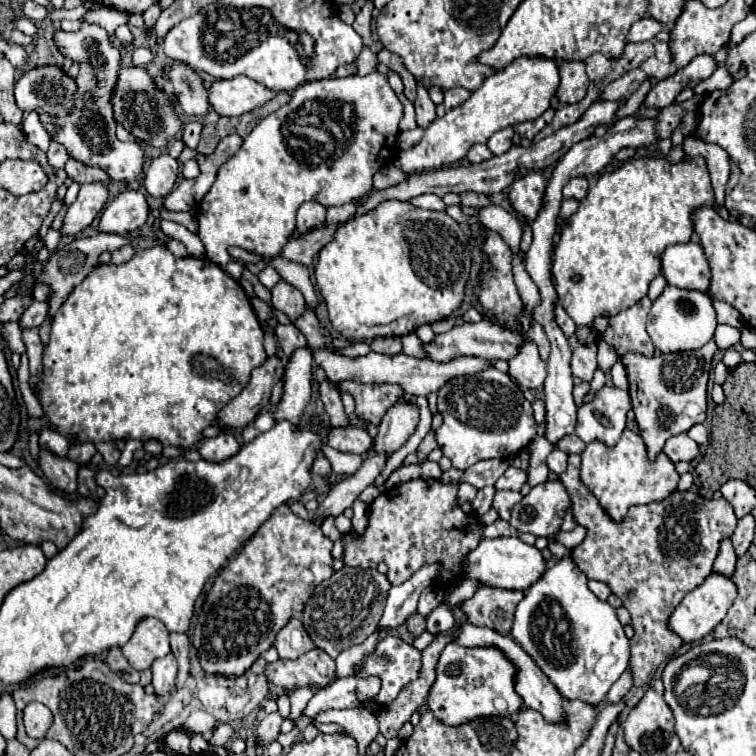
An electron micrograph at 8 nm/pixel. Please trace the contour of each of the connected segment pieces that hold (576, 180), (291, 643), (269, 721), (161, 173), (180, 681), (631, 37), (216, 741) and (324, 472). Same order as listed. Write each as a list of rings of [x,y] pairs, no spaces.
[[[573,177],[563,187],[563,197],[565,199],[577,199],[577,201],[581,201],[587,195],[587,189],[589,189],[589,183],[587,183],[585,177]]]
[[[293,617],[277,635],[275,643],[281,659],[299,659],[307,651],[315,649],[315,643],[309,639],[303,623],[299,617]]]
[[[279,711],[267,715],[257,727],[255,727],[255,735],[257,735],[257,745],[263,745],[263,743],[271,743],[277,739],[279,735],[279,727],[283,723],[283,717],[279,715]]]
[[[161,155],[161,157],[153,159],[153,163],[149,165],[149,169],[145,173],[147,193],[151,197],[163,199],[173,189],[177,175],[179,175],[179,163],[175,159],[171,159],[169,155]]]
[[[171,633],[171,651],[177,657],[179,663],[179,675],[176,676],[175,686],[177,689],[182,688],[189,675],[189,639],[185,633]]]
[[[651,17],[639,19],[637,23],[633,23],[629,35],[627,35],[627,43],[641,43],[641,41],[651,41],[655,39],[655,35],[663,29],[661,23],[657,23]]]
[[[219,723],[217,725],[217,729],[215,729],[215,733],[213,733],[213,737],[209,739],[209,743],[211,745],[221,745],[221,747],[225,747],[227,745],[227,741],[233,737],[233,727],[229,725],[229,723]]]
[[[319,457],[317,463],[313,463],[313,475],[319,475],[319,477],[327,479],[331,475],[331,463],[325,457]]]

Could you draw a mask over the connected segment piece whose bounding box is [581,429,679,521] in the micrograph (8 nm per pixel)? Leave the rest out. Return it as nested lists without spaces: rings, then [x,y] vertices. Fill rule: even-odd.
[[[625,429],[615,447],[625,447],[625,449],[611,451],[605,449],[603,443],[589,443],[581,455],[581,479],[599,499],[603,509],[611,515],[611,519],[621,521],[631,505],[663,501],[677,489],[679,475],[673,463],[669,461],[669,457],[661,453],[655,461],[647,461],[643,439],[635,431]]]

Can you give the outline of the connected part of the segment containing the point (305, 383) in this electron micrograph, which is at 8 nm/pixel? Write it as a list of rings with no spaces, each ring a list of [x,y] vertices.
[[[309,347],[297,349],[291,355],[283,375],[285,391],[277,405],[275,421],[289,419],[291,423],[299,423],[299,417],[303,415],[303,409],[311,399],[311,363],[313,357]]]

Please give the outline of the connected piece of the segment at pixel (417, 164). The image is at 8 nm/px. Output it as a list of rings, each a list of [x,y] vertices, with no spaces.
[[[517,59],[503,71],[489,75],[479,89],[459,107],[447,111],[445,117],[437,117],[427,129],[421,141],[407,151],[399,151],[395,165],[405,173],[429,171],[447,167],[465,159],[469,149],[477,143],[487,143],[487,139],[507,125],[537,119],[545,109],[549,109],[551,97],[559,87],[559,71],[553,59]]]

